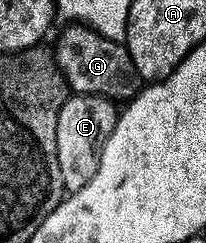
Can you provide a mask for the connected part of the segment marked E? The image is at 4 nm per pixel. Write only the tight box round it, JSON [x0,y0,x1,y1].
[58,94,118,192]

